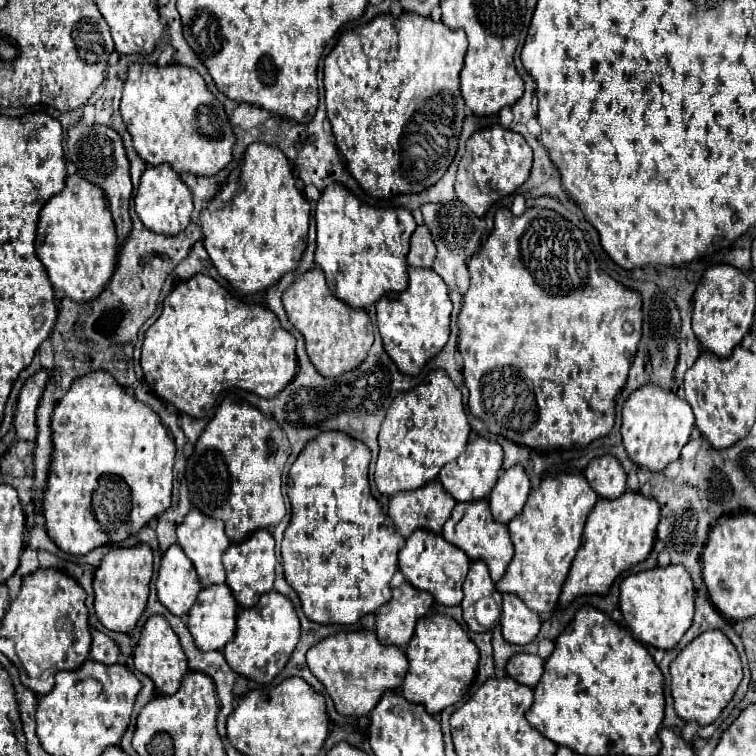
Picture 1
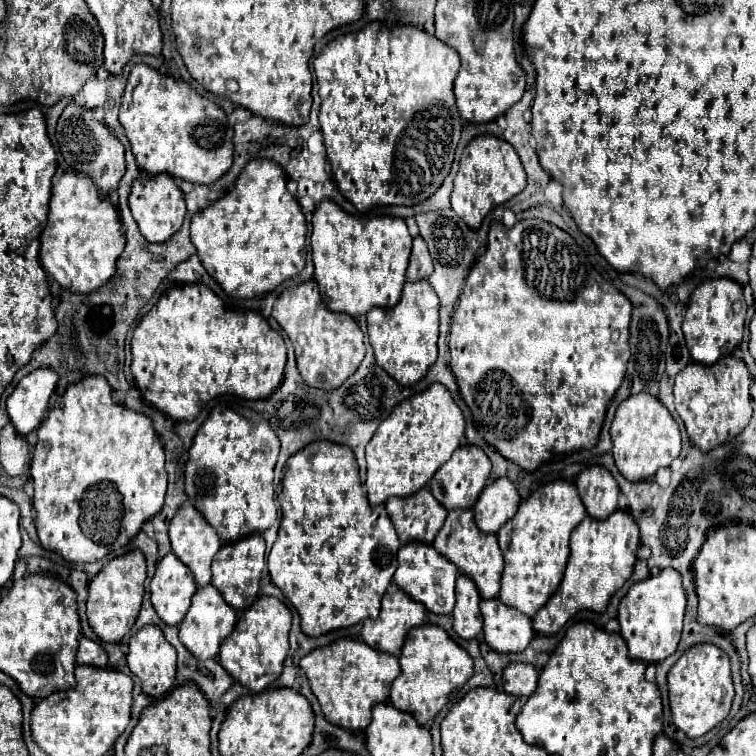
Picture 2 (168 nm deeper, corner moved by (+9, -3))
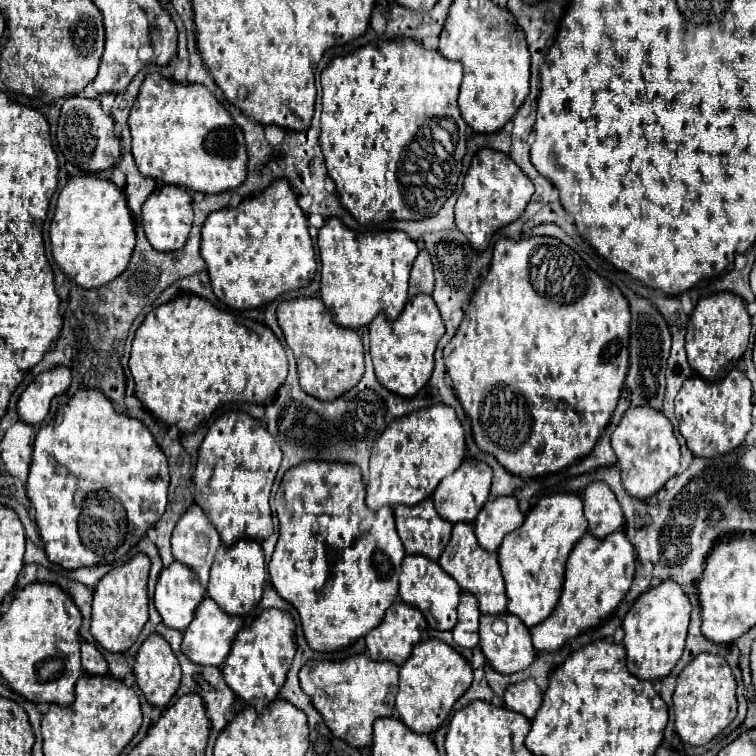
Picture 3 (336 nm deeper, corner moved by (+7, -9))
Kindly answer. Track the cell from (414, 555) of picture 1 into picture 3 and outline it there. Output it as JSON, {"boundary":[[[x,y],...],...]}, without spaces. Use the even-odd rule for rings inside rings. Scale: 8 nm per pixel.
{"boundary":[[[406,555],[401,564],[400,597],[404,599],[404,603],[416,605],[416,609],[424,613],[432,629],[446,631],[456,625],[456,607],[460,599],[460,587],[456,585],[456,579],[448,577],[448,573],[444,573],[436,561],[428,561],[428,557],[424,555]]]}

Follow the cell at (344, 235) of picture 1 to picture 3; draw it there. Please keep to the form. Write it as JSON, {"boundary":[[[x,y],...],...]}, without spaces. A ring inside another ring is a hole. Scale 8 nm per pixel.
{"boundary":[[[328,217],[318,233],[318,249],[322,261],[320,297],[336,321],[336,325],[360,329],[384,313],[394,321],[408,299],[408,275],[418,255],[418,247],[404,231],[356,233],[338,217]]]}

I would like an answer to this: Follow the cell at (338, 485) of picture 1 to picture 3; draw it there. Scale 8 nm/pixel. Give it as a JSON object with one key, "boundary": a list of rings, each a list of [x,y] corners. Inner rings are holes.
{"boundary":[[[304,461],[286,471],[280,485],[280,493],[276,495],[276,515],[278,515],[278,523],[280,523],[280,537],[278,537],[272,561],[268,565],[268,573],[270,573],[272,585],[278,591],[278,595],[296,607],[300,621],[302,621],[304,637],[306,637],[308,645],[316,651],[336,651],[336,649],[342,649],[342,647],[354,643],[356,639],[364,637],[368,631],[372,631],[376,625],[380,625],[386,609],[392,605],[394,597],[398,595],[398,573],[400,573],[400,563],[406,553],[404,553],[402,541],[396,530],[394,510],[389,506],[383,506],[376,512],[370,511],[364,505],[364,493],[366,493],[366,489],[364,489],[358,465],[340,463],[340,461]]]}

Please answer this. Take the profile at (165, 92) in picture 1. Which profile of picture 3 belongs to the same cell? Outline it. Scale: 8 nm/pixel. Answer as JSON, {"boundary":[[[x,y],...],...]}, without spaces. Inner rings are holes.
{"boundary":[[[150,73],[140,85],[128,123],[134,161],[146,177],[200,193],[222,193],[244,183],[246,149],[242,129],[204,85],[176,83],[160,73]]]}

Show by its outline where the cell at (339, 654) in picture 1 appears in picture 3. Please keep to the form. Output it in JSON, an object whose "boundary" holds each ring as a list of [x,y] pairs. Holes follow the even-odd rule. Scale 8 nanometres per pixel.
{"boundary":[[[366,653],[346,657],[344,661],[306,661],[300,669],[300,685],[312,699],[324,723],[330,727],[334,737],[340,737],[352,747],[366,747],[372,743],[372,723],[376,717],[388,717],[394,713],[394,697],[398,689],[398,667],[392,661],[372,661]]]}

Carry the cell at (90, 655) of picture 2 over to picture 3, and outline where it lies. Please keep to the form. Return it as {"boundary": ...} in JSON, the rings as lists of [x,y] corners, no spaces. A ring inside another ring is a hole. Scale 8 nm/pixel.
{"boundary":[[[82,643],[82,669],[90,675],[106,675],[108,663],[92,643]]]}

